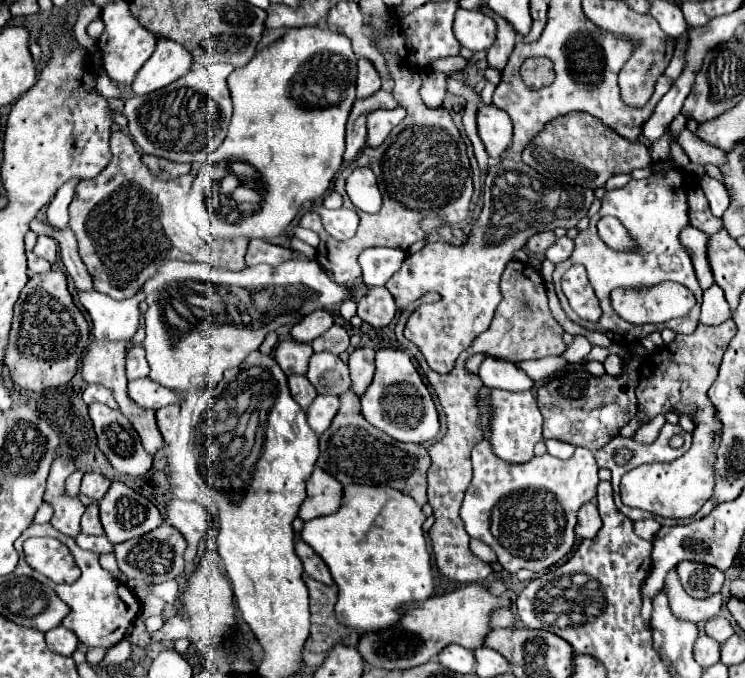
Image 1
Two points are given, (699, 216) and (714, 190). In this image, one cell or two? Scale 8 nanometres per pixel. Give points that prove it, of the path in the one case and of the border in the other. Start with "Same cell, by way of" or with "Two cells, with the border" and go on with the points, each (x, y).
Two cells, with the border (697, 184), (702, 188), (712, 213), (716, 217), (722, 218)

